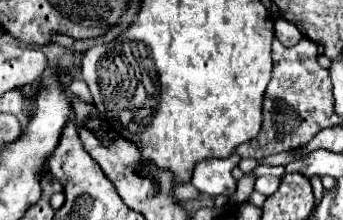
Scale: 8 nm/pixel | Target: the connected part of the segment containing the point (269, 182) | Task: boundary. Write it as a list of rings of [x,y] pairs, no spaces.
[[[262,176],[262,178],[256,180],[254,190],[260,192],[260,194],[264,194],[264,196],[270,196],[270,194],[276,192],[278,186],[280,186],[280,178],[274,178],[274,176]]]

